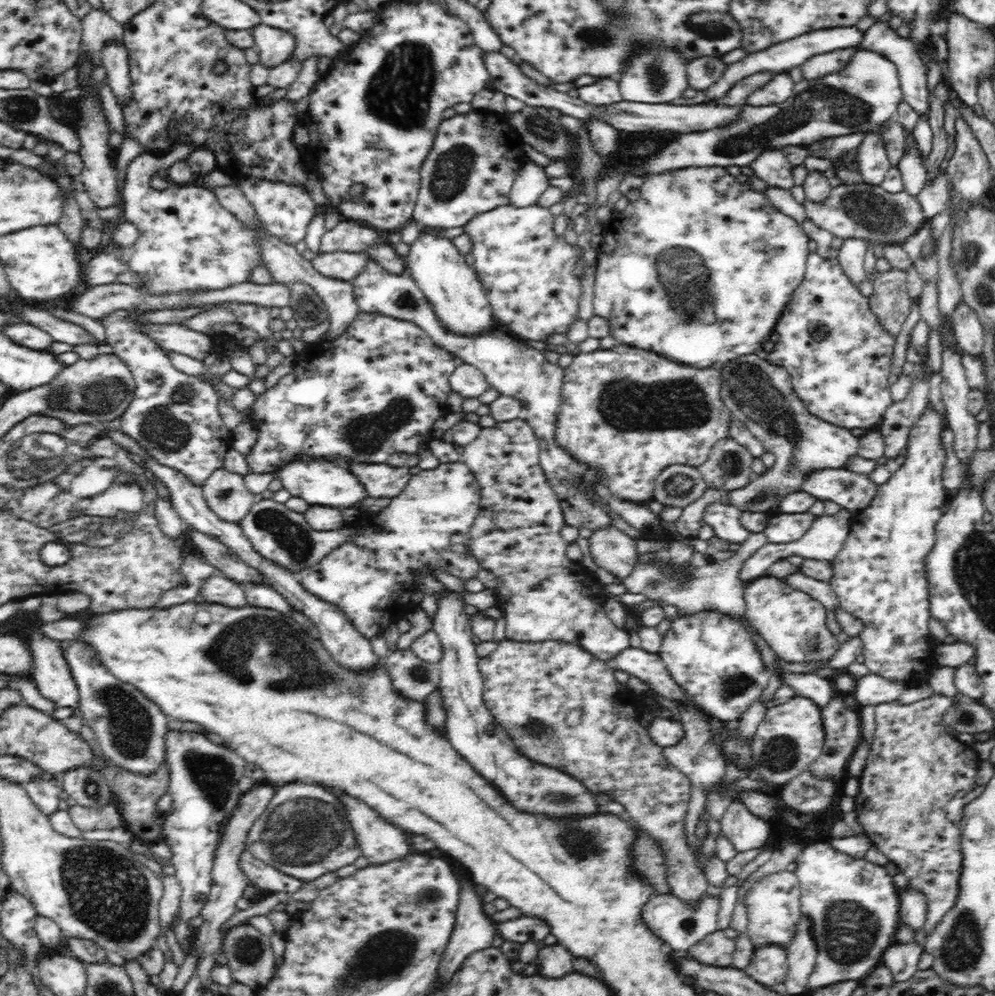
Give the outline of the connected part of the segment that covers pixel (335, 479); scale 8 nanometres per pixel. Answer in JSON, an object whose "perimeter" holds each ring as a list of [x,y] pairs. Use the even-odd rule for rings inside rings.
{"perimeter":[[[295,458],[289,460],[282,466],[277,468],[275,472],[278,474],[282,486],[296,498],[306,500],[308,504],[320,504],[320,506],[350,506],[356,500],[366,498],[366,492],[362,488],[362,484],[356,480],[354,474],[350,474],[344,468],[338,468],[330,462],[324,460],[316,460],[316,458]]]}

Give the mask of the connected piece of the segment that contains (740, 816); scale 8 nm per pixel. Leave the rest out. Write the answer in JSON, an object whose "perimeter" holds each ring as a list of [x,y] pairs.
{"perimeter":[[[733,799],[722,816],[721,832],[736,849],[746,852],[766,844],[771,825],[765,819],[752,814],[743,802]]]}

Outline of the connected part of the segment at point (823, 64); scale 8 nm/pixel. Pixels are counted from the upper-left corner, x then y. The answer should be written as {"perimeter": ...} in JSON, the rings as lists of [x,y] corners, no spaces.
{"perimeter":[[[850,47],[812,56],[810,60],[806,60],[802,64],[804,79],[816,81],[826,76],[834,75],[835,72],[840,72],[842,68],[846,68],[846,64],[850,62],[855,53],[855,48]]]}

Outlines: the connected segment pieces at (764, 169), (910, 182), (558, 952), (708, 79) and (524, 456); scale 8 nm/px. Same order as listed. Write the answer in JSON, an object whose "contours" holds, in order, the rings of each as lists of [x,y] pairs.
{"contours":[[[[779,148],[766,150],[762,155],[756,157],[749,167],[754,174],[766,182],[768,187],[782,187],[790,190],[795,185],[793,169],[795,168],[788,162]]],[[[911,132],[906,133],[907,148],[897,167],[901,172],[904,189],[910,196],[917,198],[920,190],[930,179],[925,166],[925,160]]],[[[544,946],[539,949],[534,963],[538,965],[538,976],[545,978],[562,978],[574,973],[572,954],[562,946]]],[[[700,56],[700,58],[694,58],[686,66],[688,84],[690,84],[690,88],[706,90],[722,78],[726,68],[728,68],[728,65],[724,63],[720,56]]],[[[524,417],[497,422],[490,428],[481,428],[478,438],[464,446],[459,461],[474,473],[481,491],[481,510],[469,530],[470,553],[481,568],[494,573],[494,591],[501,598],[499,607],[506,619],[506,639],[533,643],[545,640],[576,643],[598,659],[611,662],[619,652],[630,648],[631,632],[610,624],[610,620],[594,624],[582,624],[578,620],[578,614],[584,610],[600,610],[604,598],[608,596],[603,584],[596,578],[590,578],[588,574],[576,574],[576,567],[566,556],[568,544],[560,534],[565,526],[564,506],[554,495],[552,486],[540,468],[540,452],[537,436]]]]}

